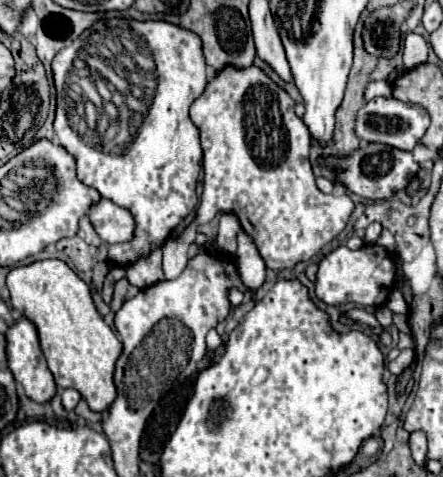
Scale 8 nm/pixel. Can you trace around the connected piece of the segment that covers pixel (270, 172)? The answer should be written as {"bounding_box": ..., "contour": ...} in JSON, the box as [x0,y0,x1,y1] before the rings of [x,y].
{"bounding_box":[164,67,354,279],"contour":[[[226,67],[206,85],[204,93],[192,103],[190,117],[200,129],[204,149],[204,191],[202,203],[196,211],[196,221],[184,229],[178,241],[166,241],[164,251],[164,275],[176,279],[186,263],[186,251],[196,239],[196,225],[212,221],[218,213],[232,213],[238,217],[244,233],[252,237],[258,253],[268,269],[292,269],[298,261],[310,261],[324,245],[328,245],[344,227],[354,211],[354,203],[346,193],[326,195],[312,179],[312,165],[308,161],[310,135],[308,127],[294,113],[294,101],[290,95],[276,87],[276,83],[258,67],[234,69]]]}

